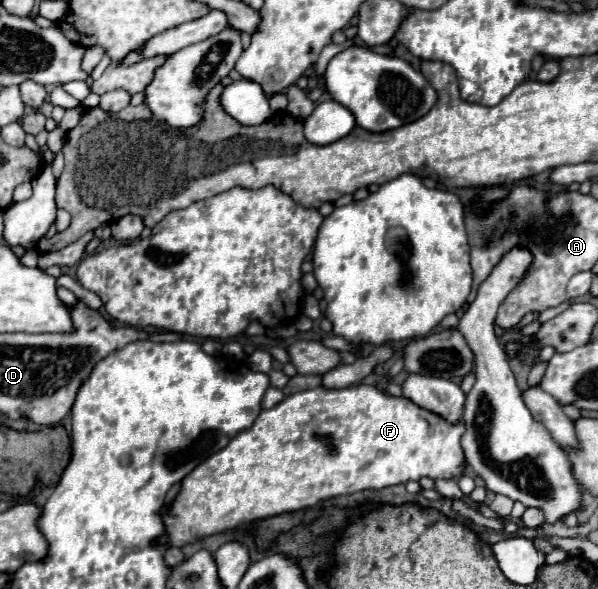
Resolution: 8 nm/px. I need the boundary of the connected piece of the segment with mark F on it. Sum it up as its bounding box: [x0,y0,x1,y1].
[152,383,464,547]

